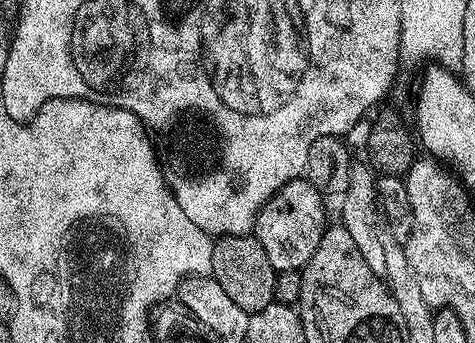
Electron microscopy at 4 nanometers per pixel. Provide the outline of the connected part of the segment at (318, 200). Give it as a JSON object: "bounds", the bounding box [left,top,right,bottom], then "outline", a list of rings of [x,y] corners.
{"bounds":[253,179,329,271],"outline":[[[296,179],[285,183],[272,197],[259,208],[255,216],[253,236],[265,247],[265,255],[269,255],[269,263],[273,263],[276,271],[297,269],[302,271],[313,259],[317,251],[317,243],[321,243],[323,232],[329,228],[327,213],[323,210],[324,194],[320,193],[310,181]]]}

